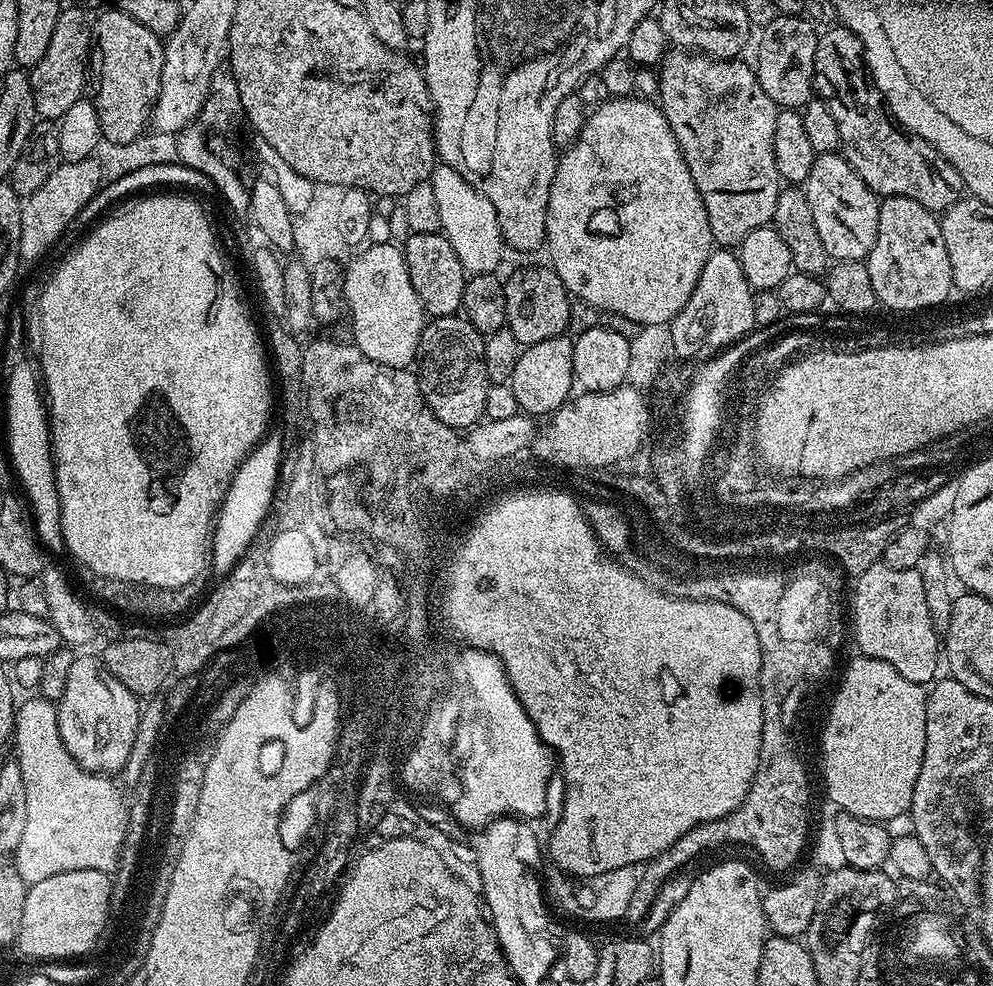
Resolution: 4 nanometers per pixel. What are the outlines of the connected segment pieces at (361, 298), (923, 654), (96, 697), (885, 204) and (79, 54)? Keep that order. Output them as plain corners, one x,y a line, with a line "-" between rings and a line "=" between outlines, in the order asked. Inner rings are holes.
372,242
367,256
347,271
348,297
355,312
355,333
361,348
378,360
399,364
412,356
416,337
422,338
426,313
418,294
414,294
414,286
410,286
403,251
395,243
387,243
=
883,562
869,566
851,591
850,625
860,636
855,647
863,655
894,666
902,678
910,678
915,684
928,686
937,679
942,640
926,607
926,590
916,568
894,570
=
66,678
66,690
57,703
59,736
68,753
87,772
120,774
126,766
126,760
134,743
141,707
141,701
133,692
126,690
126,686
118,686
118,678
114,678
114,682
86,682
86,678
=
886,196
880,200
878,238
874,238
866,263
877,301
896,312
935,309
938,300
947,301
954,292
950,254
946,254
946,242
942,242
937,213
926,210
914,198
=
61,7
58,26
54,26
54,35
50,37
50,47
46,54
42,54
42,62
30,69
36,115
44,122
59,122
66,110
85,95
84,83
90,80
90,53
94,41
88,25
90,16
83,7
80,8

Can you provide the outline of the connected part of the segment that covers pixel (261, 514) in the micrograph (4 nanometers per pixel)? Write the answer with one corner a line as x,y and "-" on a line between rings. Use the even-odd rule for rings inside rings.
276,430
269,431
264,439
249,452
246,459
240,461
240,468
234,474
228,492
220,504
212,533
210,572
213,572
216,578
228,576
230,570
234,570
234,566
243,561
247,548
260,533
260,528
271,508
277,480
280,479
282,471
280,464
282,444
281,433

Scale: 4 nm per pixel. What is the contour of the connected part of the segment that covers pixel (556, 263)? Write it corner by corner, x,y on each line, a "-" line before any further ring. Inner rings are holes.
631,95
611,98
597,107
585,119
582,134
569,146
563,149
559,157
554,182
551,186
550,202
546,218
546,251
552,255
553,271
562,278
569,297
579,303
598,306
601,312
613,312
622,318
630,318
635,324
645,326
650,324
667,324
686,306
686,298
694,294
694,286
698,286
698,274
702,274
702,266
706,266
706,258
710,258
714,241
710,222
706,218
706,206
698,194
698,186
694,178
690,178
690,170
684,161
682,150
666,122
663,112
655,103
648,100
634,100

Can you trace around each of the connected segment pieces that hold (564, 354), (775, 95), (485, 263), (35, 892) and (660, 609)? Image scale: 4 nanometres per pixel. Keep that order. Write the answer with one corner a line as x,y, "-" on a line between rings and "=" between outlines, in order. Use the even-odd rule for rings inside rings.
571,335
546,338
546,342
534,342
521,351
518,366
510,381
514,398
518,398
520,412
533,418
551,417
574,392
574,340
=
776,14
759,34
764,43
760,57
754,60
754,71
762,90
776,103
780,110
800,110
814,96
814,62
810,58
807,19
799,15
=
446,163
434,167
428,182
434,186
442,234
454,247
454,252
458,255
458,260
462,262
465,273
469,275
493,273
500,262
500,248
502,249
504,243
495,225
486,226
488,203
485,196
470,186
456,170
=
66,870
62,874
50,874
50,878
42,878
42,882
31,885
26,894
27,911
24,915
23,947
25,955
35,953
39,956
49,956
52,962
68,962
71,956
84,956
99,941
104,934
100,930
106,913
105,901
110,899
114,891
109,873
98,870
=
531,490
527,496
516,496
516,501
503,504
496,512
494,512
494,520
488,522
490,524
490,536
484,536
484,544
480,544
480,556
478,556
478,576
472,576
460,590
458,590
458,600
454,598
454,592
448,590
448,608
444,608
444,612
448,612
448,620
453,620
452,628
456,628
456,632
466,633
472,639
472,644
492,644
498,646
504,660
510,660
511,668
515,672
515,676
522,681
521,693
525,695
529,711
532,711
534,718
534,726
536,727
535,735
540,737
546,734
545,740
552,740
552,744
556,744
556,748
560,748
560,753
564,756
564,768
568,768
568,795
564,799
564,824
560,824
560,832
556,832
556,841
553,842
552,850
556,851
556,855
551,858
551,863
557,865
559,870
564,874
577,876
593,876
594,874
606,874
606,870
618,870
618,866
630,866
652,860
658,854
662,854
662,850
666,850
666,846
670,846
674,842
678,842
678,838
682,838
682,834
686,834
692,828
696,828
700,824
705,824
711,820
723,820
734,811
739,804
746,798
746,794
750,790
750,786
754,782
754,774
758,770
758,762
760,761
760,744
766,739
766,727
764,728
764,702
765,697
760,689
760,671
762,670
762,650
758,642
758,630
754,630
754,622
750,622
750,618
746,618
746,614
742,614
742,610
738,610
734,606
724,603
723,600
706,600
703,598
680,599
678,597
666,596
661,592
644,592
647,582
636,576
624,568
619,561
608,554
605,547
597,539
593,532
593,528
588,525
588,519
584,517
584,509
568,492
560,492
556,496
556,500
552,501
552,496
548,492
537,492
-
518,622
552,622
558,624
558,630
552,638
536,638
536,644
526,644
524,648
516,646
514,642
514,626

